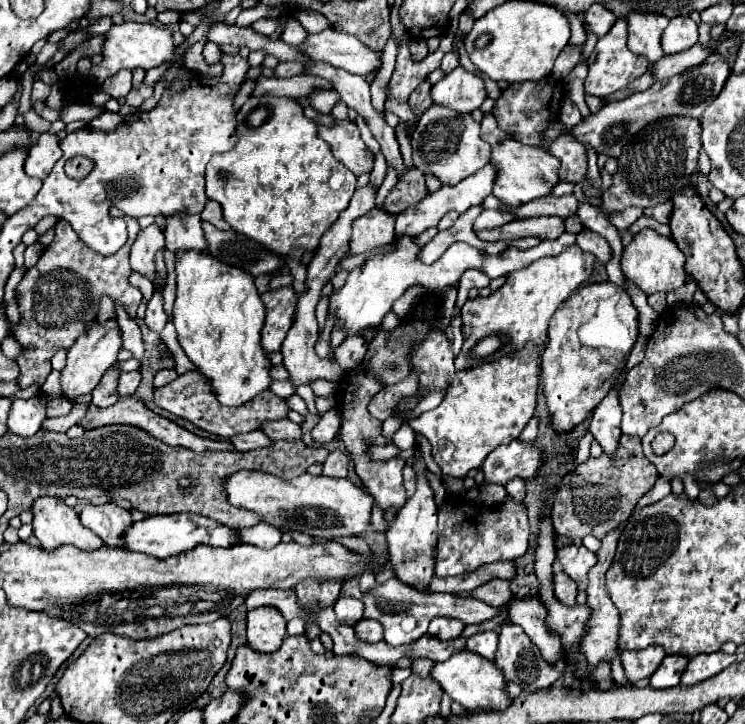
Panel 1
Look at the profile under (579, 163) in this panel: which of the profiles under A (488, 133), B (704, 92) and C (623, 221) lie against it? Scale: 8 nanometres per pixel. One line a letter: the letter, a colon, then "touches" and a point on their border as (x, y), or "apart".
A: touches (557, 158)
B: touches (563, 134)
C: apart

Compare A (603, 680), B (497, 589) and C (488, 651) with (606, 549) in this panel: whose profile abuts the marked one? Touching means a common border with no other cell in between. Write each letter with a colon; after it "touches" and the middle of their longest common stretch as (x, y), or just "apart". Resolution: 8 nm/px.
A: touches (599, 663)
B: apart
C: apart

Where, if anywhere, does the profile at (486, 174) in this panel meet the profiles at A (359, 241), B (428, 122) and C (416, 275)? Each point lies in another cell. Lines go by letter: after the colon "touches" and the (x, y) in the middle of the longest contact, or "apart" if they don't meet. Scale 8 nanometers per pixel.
A: touches (394, 226)
B: touches (467, 177)
C: touches (405, 234)

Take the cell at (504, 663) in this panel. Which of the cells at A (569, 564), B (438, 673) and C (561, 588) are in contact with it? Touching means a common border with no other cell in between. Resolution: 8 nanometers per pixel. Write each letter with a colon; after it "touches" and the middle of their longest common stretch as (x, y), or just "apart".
A: apart
B: touches (501, 670)
C: apart

